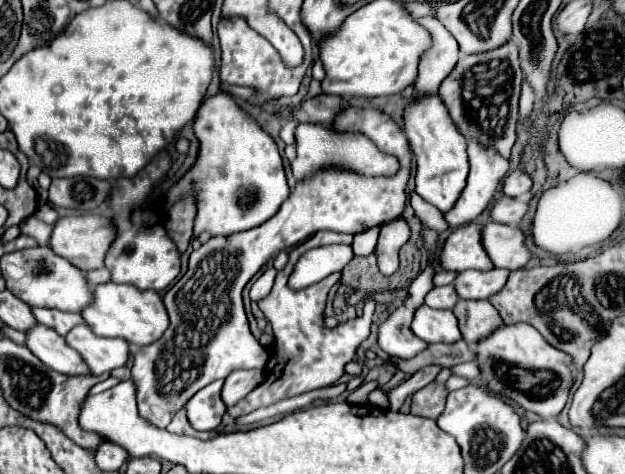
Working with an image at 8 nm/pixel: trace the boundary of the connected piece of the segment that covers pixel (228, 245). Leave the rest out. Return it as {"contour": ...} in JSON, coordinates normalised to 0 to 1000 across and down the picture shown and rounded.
{"contour":[[[557,226],[544,238],[534,268],[592,285],[611,319],[637,331],[637,365],[624,373],[579,373],[534,357],[515,361],[477,386],[448,445],[416,479],[365,500],[339,500],[320,525],[307,530],[298,580],[262,622],[272,694],[253,719],[214,741],[211,804],[221,821],[221,867],[243,897],[266,901],[278,871],[333,808],[362,800],[378,778],[419,778],[426,770],[429,741],[400,703],[387,614],[435,538],[490,508],[512,483],[570,496],[643,454],[650,424],[646,399],[656,373],[650,285],[621,243],[598,230]]]}

